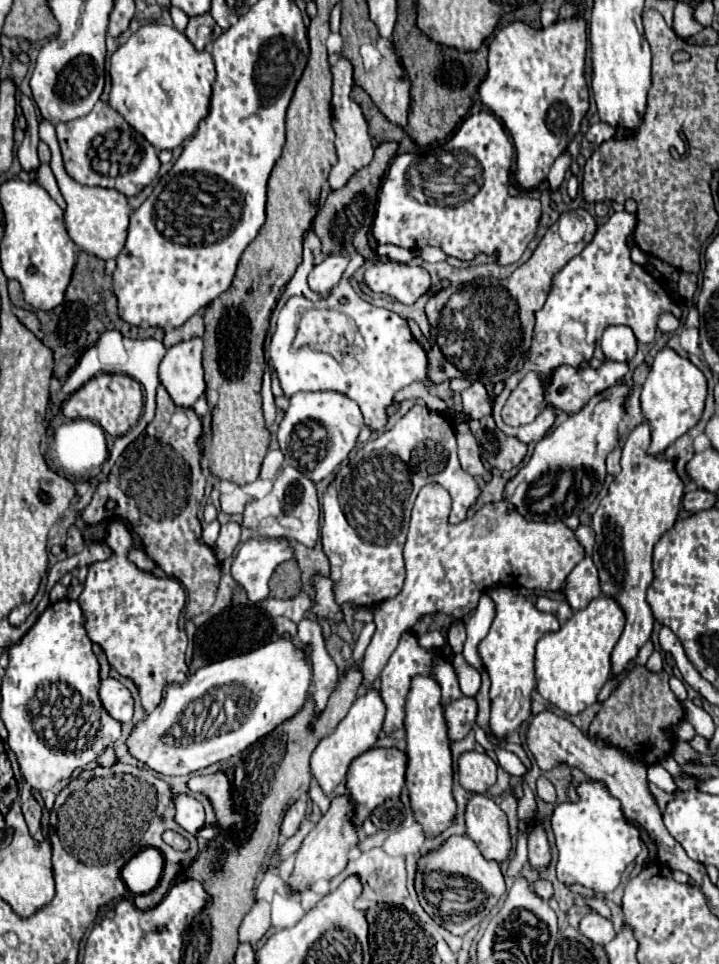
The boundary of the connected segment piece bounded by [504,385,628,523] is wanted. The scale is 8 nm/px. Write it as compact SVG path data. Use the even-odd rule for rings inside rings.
M614 385L604 395L570 415L562 425L552 429L530 457L530 461L506 483L504 499L528 521L564 521L584 511L602 491L606 477L606 457L618 443L618 425L626 415L626 387Z

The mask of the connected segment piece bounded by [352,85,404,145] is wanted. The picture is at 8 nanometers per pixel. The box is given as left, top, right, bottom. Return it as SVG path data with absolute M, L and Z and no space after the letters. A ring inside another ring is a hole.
M356 85L356 87L352 89L352 99L360 105L360 109L362 109L362 113L364 113L364 117L366 117L366 121L368 121L368 129L370 129L370 137L372 137L374 145L380 145L380 143L384 143L384 141L396 141L396 143L402 141L404 131L402 131L398 125L390 123L390 121L378 111L378 107L372 103L370 95L368 95L364 89L360 89L360 87Z

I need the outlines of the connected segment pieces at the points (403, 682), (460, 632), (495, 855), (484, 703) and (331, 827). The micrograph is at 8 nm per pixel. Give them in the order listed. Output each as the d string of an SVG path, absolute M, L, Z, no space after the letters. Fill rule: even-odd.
M404 633L394 653L390 655L386 667L380 673L380 679L382 679L380 693L382 693L382 699L384 699L386 709L388 709L386 711L386 719L384 719L384 733L392 733L392 731L404 727L404 699L408 695L410 681L412 681L414 675L432 675L440 683L440 687L442 687L442 705L448 705L454 699L462 697L462 691L460 691L454 667L448 661L444 661L444 659L434 659L430 655L430 651L422 649L418 645L418 638L415 634Z
M462 623L450 627L450 631L447 634L447 641L454 653L461 653L463 651L466 641L466 631L464 631Z
M472 793L466 803L464 821L468 837L478 845L486 859L496 859L500 863L508 857L512 841L506 813L490 797Z
M483 670L481 672L480 691L476 693L476 701L478 701L478 719L476 719L476 723L488 733L488 737L494 737L494 735L490 733L490 727L488 727L488 717L490 717L489 690L490 679L487 672Z
M340 795L332 801L330 809L326 815L322 815L322 819L316 823L316 827L306 835L306 839L302 841L300 849L296 851L296 863L292 873L286 879L286 885L290 889L290 893L298 895L302 891L308 891L316 881L320 879L334 879L338 873L344 871L346 863L348 863L348 851L352 847L358 845L358 833L356 827L352 825L352 809L350 809L350 799L348 795Z

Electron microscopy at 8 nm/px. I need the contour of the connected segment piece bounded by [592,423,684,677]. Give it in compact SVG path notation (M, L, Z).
M640 423L634 427L624 443L622 449L622 471L614 477L614 481L608 487L608 495L600 501L598 511L592 515L592 529L596 531L596 545L592 551L594 565L600 575L600 589L604 595L612 597L620 609L626 615L626 627L612 651L612 677L618 677L626 671L626 667L636 659L638 649L650 639L652 627L654 627L654 617L650 611L650 605L646 601L646 589L652 583L652 549L658 543L658 539L676 523L678 511L680 511L680 501L684 495L684 483L674 471L674 461L672 459L658 459L646 455L646 447L650 443L650 427L648 423Z

